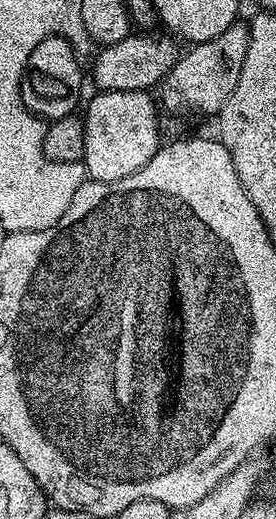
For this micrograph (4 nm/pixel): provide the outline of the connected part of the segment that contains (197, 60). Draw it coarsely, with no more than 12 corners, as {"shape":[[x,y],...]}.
{"shape":[[249,28],[192,44],[157,86],[164,110],[218,115]]}

